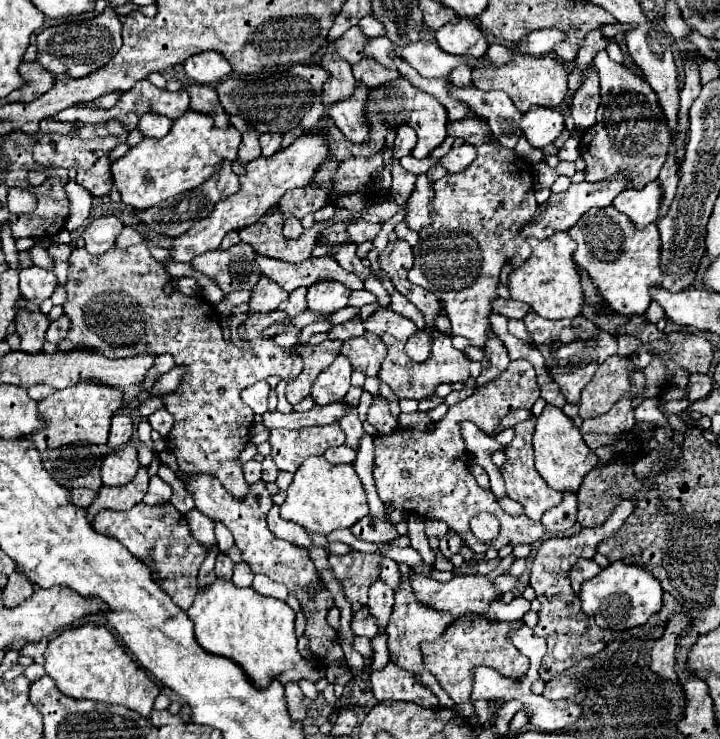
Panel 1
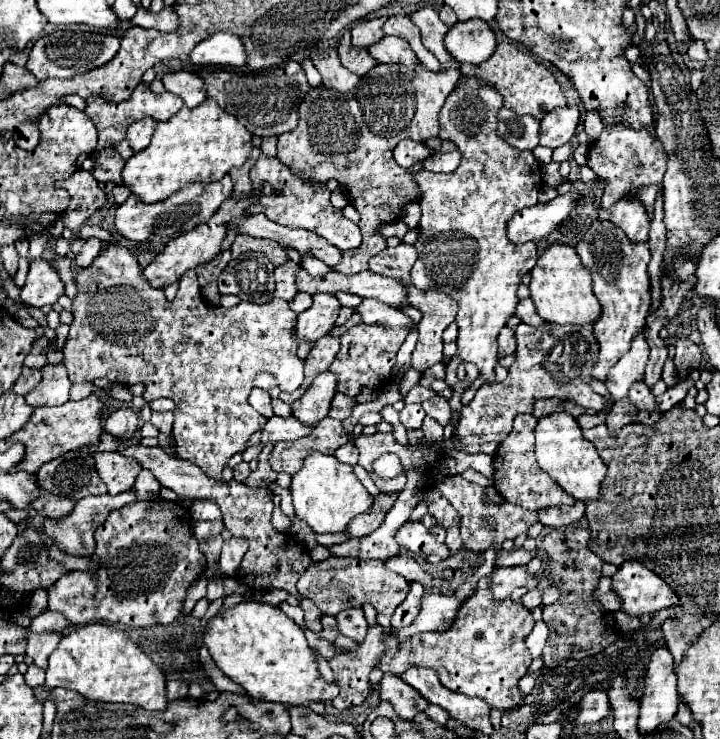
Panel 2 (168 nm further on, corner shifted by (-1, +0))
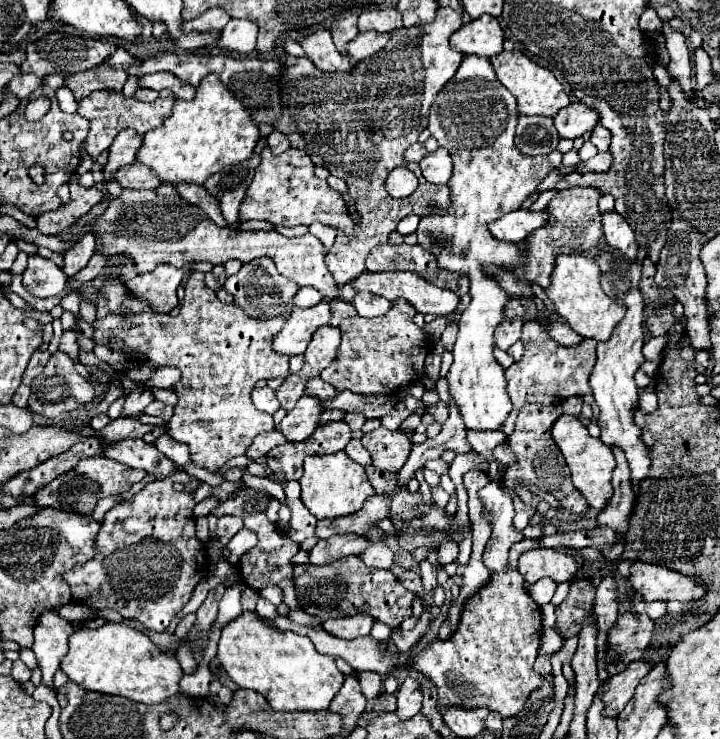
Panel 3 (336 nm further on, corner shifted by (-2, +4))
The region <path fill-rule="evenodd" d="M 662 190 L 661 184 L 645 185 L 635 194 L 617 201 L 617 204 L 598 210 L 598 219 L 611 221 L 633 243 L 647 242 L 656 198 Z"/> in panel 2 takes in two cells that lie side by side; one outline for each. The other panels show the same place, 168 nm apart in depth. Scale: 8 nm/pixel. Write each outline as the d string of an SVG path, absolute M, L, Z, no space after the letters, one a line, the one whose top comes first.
M661 184L645 185L640 191L636 191L635 194L626 195L623 199L638 201L646 209L648 218L651 218L654 216L656 198L662 190L663 186Z
M621 199L609 208L601 208L598 210L598 219L611 221L633 243L648 241L651 218L648 218L646 209L636 200Z

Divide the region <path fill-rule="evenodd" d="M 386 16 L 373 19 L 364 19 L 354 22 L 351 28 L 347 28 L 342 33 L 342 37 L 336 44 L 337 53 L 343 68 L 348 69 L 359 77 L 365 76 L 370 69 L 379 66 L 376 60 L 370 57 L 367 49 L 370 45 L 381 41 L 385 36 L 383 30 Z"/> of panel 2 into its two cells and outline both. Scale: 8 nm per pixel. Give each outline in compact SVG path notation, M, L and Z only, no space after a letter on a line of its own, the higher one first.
M380 16L378 18L354 22L351 26L352 45L358 48L368 49L373 43L381 41L385 36L383 26L388 19L386 16Z
M347 28L342 33L342 37L336 44L337 53L343 68L348 69L359 77L365 76L370 69L379 66L376 60L370 57L367 49L355 47L351 43L351 28Z

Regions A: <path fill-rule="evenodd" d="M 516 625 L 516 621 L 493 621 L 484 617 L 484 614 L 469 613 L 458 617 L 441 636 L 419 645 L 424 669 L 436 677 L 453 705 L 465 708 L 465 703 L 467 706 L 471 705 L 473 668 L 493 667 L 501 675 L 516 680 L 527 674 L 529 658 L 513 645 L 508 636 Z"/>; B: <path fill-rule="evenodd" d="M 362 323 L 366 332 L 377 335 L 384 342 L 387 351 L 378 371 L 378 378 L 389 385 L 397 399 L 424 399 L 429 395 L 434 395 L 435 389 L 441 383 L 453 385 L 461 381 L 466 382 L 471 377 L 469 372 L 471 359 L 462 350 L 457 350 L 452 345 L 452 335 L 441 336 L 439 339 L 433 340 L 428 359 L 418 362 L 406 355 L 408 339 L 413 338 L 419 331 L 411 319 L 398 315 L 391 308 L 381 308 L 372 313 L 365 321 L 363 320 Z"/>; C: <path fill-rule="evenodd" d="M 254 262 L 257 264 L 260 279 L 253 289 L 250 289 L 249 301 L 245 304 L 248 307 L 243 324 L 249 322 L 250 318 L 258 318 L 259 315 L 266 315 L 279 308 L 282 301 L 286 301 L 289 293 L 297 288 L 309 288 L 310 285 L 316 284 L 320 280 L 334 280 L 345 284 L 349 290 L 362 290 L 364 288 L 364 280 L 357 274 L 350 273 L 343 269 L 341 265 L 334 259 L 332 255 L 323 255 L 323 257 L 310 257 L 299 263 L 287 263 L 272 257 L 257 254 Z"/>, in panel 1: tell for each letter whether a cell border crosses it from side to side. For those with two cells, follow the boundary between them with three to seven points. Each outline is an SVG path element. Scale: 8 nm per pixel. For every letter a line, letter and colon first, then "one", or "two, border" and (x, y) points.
A: one
B: one
C: two, border (260, 276), (262, 275), (272, 280), (288, 293)

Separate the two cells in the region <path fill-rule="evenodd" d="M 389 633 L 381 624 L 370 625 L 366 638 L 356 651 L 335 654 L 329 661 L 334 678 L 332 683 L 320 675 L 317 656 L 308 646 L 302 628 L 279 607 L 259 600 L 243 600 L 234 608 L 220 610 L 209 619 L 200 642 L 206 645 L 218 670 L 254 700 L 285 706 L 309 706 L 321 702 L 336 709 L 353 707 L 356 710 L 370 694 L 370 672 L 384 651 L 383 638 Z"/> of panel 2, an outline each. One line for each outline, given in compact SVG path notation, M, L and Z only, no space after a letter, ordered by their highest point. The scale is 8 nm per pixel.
M259 600L241 601L234 608L220 610L209 619L206 633L201 641L206 645L215 666L226 677L242 687L245 694L254 700L281 703L285 706L309 706L310 703L331 703L339 692L336 683L328 683L320 675L315 651L308 646L302 628L282 609Z
M381 624L370 625L367 629L366 638L359 644L356 651L350 651L344 654L335 654L335 657L329 661L332 668L334 683L338 685L339 692L337 697L329 703L330 707L334 706L336 709L350 709L356 710L358 706L362 706L366 697L370 694L369 676L370 672L376 666L376 661L380 659L380 655L384 651L383 638L389 635L389 630L383 628Z

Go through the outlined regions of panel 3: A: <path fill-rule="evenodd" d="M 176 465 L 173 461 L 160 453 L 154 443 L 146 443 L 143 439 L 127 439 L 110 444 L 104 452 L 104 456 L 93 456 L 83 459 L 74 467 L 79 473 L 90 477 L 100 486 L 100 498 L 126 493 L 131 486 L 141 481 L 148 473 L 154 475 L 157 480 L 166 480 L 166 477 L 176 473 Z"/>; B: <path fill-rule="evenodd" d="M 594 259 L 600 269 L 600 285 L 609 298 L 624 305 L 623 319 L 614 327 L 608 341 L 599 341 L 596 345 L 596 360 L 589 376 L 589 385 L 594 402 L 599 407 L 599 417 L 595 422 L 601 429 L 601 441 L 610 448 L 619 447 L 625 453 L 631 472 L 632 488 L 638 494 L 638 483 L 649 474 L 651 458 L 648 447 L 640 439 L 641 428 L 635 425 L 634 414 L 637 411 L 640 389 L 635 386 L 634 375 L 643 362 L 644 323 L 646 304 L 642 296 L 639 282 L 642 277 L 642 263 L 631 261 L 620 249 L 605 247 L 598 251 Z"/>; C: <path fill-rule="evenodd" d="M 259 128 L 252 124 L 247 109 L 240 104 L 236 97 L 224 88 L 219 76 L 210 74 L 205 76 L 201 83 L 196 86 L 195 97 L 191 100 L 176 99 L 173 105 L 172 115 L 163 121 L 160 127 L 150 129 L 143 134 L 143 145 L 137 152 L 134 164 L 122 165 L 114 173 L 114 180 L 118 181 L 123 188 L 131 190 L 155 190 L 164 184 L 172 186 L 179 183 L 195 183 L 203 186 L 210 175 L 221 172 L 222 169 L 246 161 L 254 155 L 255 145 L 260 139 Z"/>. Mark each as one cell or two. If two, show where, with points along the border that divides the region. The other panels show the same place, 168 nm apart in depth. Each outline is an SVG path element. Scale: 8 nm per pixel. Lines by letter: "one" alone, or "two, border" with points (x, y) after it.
A: two, border (104, 456), (119, 460), (132, 468), (138, 468), (147, 473)
B: one
C: two, border (134, 164), (145, 165), (162, 182)

